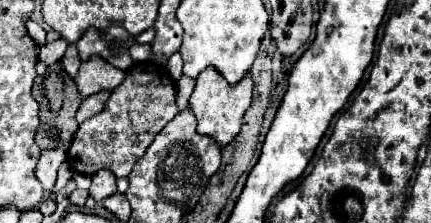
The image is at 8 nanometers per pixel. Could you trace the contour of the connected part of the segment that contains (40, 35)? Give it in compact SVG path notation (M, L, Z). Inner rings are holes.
M28 20L28 22L26 22L26 28L28 28L28 34L34 38L36 44L44 44L44 40L46 40L44 28L40 28L34 20Z

